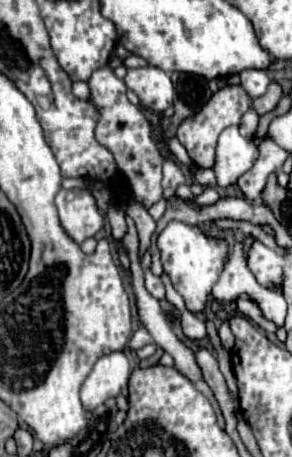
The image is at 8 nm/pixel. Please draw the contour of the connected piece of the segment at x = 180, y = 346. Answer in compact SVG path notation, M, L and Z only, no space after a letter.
M126 218L126 222L128 222L128 234L126 234L126 238L124 238L124 246L126 246L126 252L128 252L128 256L130 256L130 260L132 260L132 288L134 288L134 292L136 292L136 302L138 302L138 312L140 312L140 320L144 322L144 326L146 326L146 330L152 334L152 338L154 338L154 342L164 350L164 352L168 352L172 358L174 358L174 368L176 370L180 370L194 386L196 386L196 390L200 390L204 396L208 396L208 400L212 402L212 406L214 406L214 410L216 410L216 414L218 414L218 424L224 428L224 418L222 418L222 412L220 412L220 406L218 406L218 402L216 402L216 398L214 398L214 394L212 394L212 390L210 390L210 386L202 380L202 374L200 374L200 370L198 370L198 366L196 366L196 362L194 362L194 352L192 352L192 348L188 348L180 338L178 338L178 334L174 332L174 328L170 326L170 322L166 320L166 316L164 316L164 312L162 312L162 306L160 306L160 302L146 290L146 286L144 286L144 270L142 270L142 266L140 266L140 260L138 260L138 236L136 236L136 226L134 226L134 220L132 218Z

